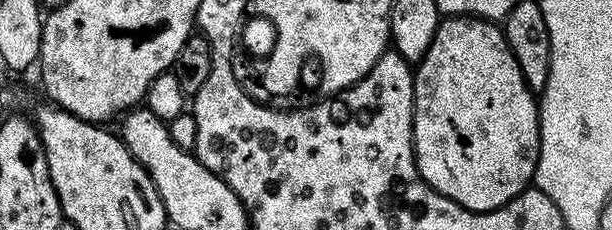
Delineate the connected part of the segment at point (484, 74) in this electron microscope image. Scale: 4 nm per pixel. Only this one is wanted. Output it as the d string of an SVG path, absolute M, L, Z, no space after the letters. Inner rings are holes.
M451 16L440 25L437 41L433 49L423 58L417 70L417 85L415 87L415 112L413 115L413 137L415 139L415 156L419 172L424 180L434 190L441 192L449 200L461 204L470 210L482 214L486 210L496 210L512 202L519 194L528 189L535 181L535 170L539 164L539 107L537 94L527 87L528 75L519 67L519 60L515 57L511 43L502 29L499 30L494 21L474 16Z

